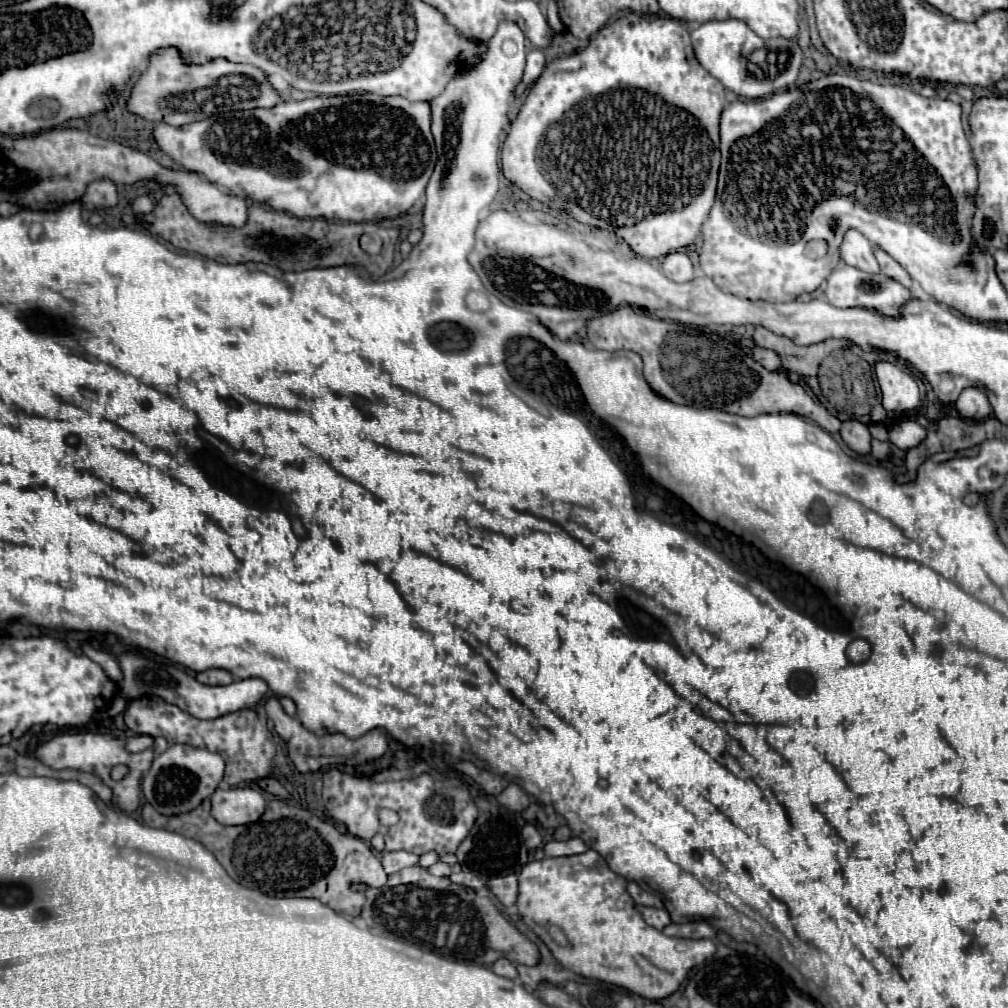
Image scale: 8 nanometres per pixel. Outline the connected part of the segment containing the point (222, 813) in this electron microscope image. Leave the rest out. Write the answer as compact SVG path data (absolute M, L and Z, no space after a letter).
M216 789L212 795L212 817L222 825L246 825L256 823L266 809L264 797L246 789Z

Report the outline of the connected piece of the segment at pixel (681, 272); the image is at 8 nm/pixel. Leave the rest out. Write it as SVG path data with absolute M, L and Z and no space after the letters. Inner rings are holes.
M670 253L664 257L662 261L662 271L668 279L676 281L676 283L684 283L684 281L692 281L694 279L694 267L688 259L686 253Z

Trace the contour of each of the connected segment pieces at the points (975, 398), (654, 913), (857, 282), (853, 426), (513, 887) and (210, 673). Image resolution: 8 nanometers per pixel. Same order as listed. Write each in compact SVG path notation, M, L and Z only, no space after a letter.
M968 387L960 393L960 397L956 401L956 409L962 417L970 417L976 421L986 419L992 413L992 407L990 407L986 393L982 389L976 389L976 387Z
M636 905L636 911L644 917L644 921L648 921L648 925L652 925L654 929L664 929L670 923L670 917L664 909L654 909L654 907L644 907L644 905Z
M840 265L832 271L826 283L826 299L836 307L874 307L888 317L896 317L902 305L912 299L910 291L886 275L868 275L856 267Z
M844 421L840 435L844 439L844 443L848 443L848 447L860 455L870 453L870 431L862 421Z
M514 873L490 879L488 887L500 899L502 905L510 907L510 905L516 903L516 897L518 897L518 877Z
M208 669L202 673L196 673L196 681L204 683L204 685L230 685L234 681L234 677L224 669Z

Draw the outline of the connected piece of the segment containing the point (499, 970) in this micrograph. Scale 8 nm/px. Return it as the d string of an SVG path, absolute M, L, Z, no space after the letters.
M498 959L494 965L492 965L492 971L500 977L508 977L508 979L516 979L518 977L518 971L516 971L516 965L510 963L508 959Z

